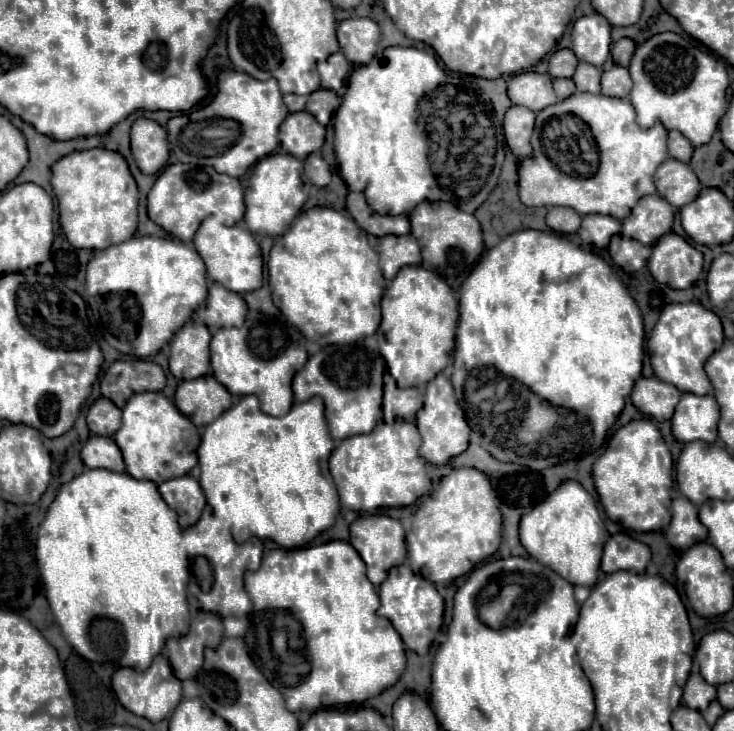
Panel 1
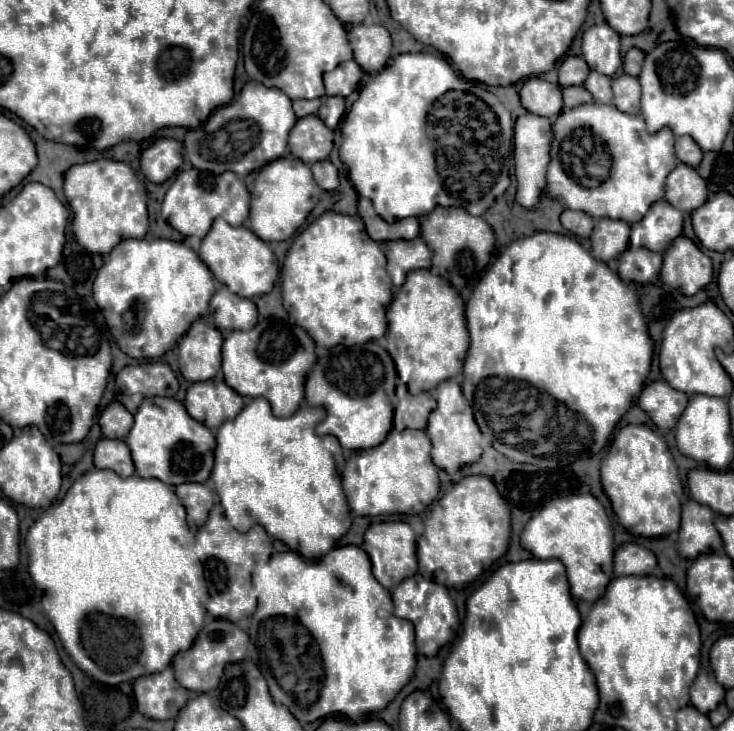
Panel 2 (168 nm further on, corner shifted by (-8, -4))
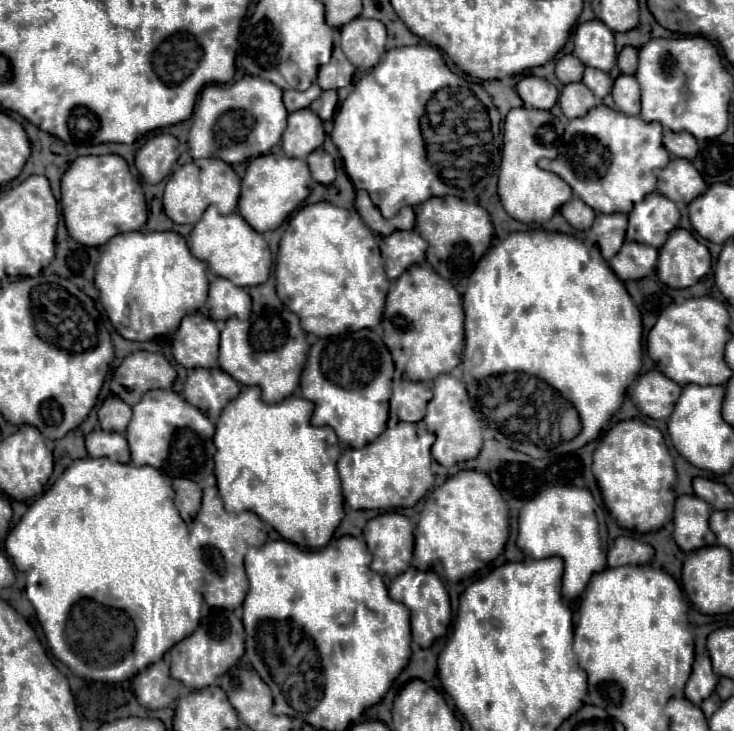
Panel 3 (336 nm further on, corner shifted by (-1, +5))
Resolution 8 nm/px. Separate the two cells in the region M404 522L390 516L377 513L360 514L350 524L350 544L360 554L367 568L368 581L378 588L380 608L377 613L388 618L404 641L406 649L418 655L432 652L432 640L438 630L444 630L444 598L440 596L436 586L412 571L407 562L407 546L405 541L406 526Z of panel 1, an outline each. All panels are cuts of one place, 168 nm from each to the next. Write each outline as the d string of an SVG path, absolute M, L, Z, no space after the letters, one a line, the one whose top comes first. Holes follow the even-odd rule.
M377 513L360 514L352 524L350 524L350 544L354 546L357 554L360 554L367 568L368 581L374 587L379 588L382 582L388 577L390 569L401 566L407 562L407 546L405 541L406 526L402 528L404 522L390 516Z
M409 563L395 566L390 569L388 577L378 588L380 608L377 613L388 618L404 641L406 649L410 649L418 655L426 655L432 652L430 649L432 640L436 638L438 630L444 630L444 598L440 596L436 586L412 571Z

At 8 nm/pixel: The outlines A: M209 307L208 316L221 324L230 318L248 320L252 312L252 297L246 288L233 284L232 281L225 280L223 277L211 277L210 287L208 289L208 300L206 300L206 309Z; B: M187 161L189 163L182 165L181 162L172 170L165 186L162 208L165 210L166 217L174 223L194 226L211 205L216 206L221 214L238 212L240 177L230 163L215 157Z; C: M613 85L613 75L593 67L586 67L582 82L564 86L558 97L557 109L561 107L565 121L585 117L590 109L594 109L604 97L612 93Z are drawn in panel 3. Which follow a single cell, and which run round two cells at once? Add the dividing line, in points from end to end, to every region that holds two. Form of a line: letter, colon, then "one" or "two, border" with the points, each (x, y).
A: one
B: one
C: two, border (582, 81), (592, 92), (600, 101)

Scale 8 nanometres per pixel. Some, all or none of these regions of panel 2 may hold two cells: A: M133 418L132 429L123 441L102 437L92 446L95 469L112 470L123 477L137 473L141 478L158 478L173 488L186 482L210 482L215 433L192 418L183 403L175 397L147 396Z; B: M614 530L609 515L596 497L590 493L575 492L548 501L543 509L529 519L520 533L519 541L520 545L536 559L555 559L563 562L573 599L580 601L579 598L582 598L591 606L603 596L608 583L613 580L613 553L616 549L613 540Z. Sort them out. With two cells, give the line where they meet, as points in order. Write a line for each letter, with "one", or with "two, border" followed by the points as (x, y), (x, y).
A: two, border (122, 441), (130, 450), (135, 472)
B: one

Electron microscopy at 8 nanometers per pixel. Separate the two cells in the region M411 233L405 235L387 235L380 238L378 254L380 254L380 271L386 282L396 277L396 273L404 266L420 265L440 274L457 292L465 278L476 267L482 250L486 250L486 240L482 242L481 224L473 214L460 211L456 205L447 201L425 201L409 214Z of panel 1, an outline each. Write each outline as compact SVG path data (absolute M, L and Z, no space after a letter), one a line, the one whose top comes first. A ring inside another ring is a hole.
M425 201L409 214L411 234L421 246L422 266L440 274L457 292L465 278L476 267L482 250L486 250L486 240L482 242L481 224L473 214L460 211L447 201Z
M411 233L382 236L378 244L378 254L380 271L386 282L393 280L404 266L421 263L421 246Z

